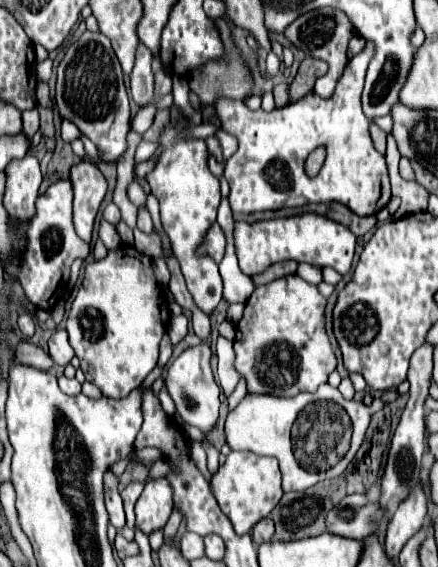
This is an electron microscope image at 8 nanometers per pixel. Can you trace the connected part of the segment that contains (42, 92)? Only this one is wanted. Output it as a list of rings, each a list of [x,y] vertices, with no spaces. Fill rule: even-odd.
[[[46,82],[38,83],[35,96],[38,105],[52,109],[53,98],[50,95],[50,89]]]

